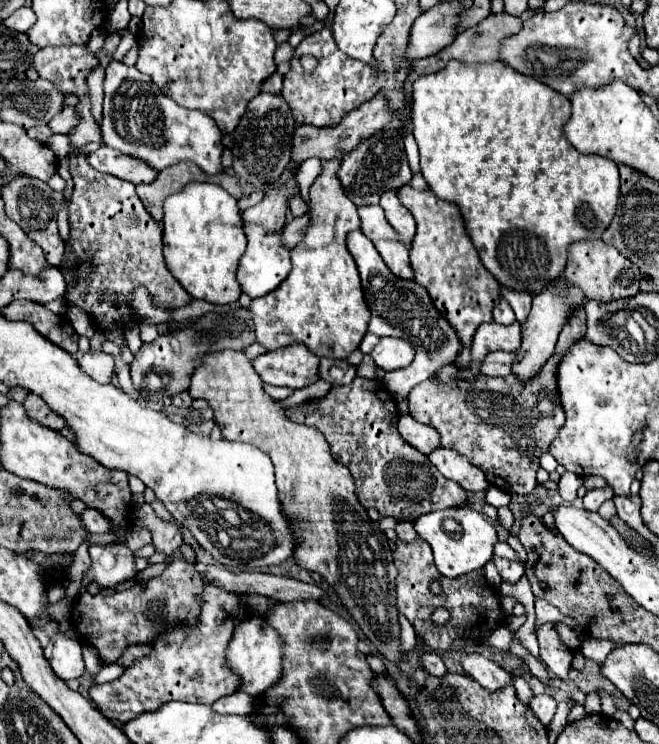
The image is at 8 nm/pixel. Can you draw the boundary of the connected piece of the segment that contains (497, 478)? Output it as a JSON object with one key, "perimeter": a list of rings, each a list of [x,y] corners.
{"perimeter":[[[576,306],[560,332],[556,354],[526,386],[508,374],[504,378],[480,376],[478,380],[452,380],[448,384],[420,382],[408,394],[410,416],[438,430],[442,446],[466,456],[480,468],[492,486],[510,494],[528,496],[536,488],[538,458],[548,452],[552,440],[564,424],[564,410],[556,392],[556,366],[568,346],[586,334],[584,306]]]}

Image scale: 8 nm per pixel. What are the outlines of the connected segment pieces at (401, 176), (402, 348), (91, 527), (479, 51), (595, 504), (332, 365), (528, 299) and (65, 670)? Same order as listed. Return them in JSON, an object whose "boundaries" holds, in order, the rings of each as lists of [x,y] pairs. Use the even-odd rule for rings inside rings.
{"boundaries":[[[[386,130],[380,132],[364,142],[358,144],[356,150],[352,150],[348,156],[344,156],[342,166],[338,170],[338,180],[344,186],[346,196],[356,204],[356,206],[368,206],[368,204],[378,204],[382,192],[388,190],[398,190],[400,186],[406,186],[412,178],[408,158],[404,152],[404,142],[398,130]]],[[[382,338],[370,356],[374,358],[376,366],[390,372],[408,366],[414,360],[414,354],[414,346],[404,338]]],[[[84,510],[84,514],[80,518],[88,532],[110,532],[112,524],[106,522],[98,510]]],[[[506,12],[490,14],[488,18],[484,18],[482,22],[478,22],[476,26],[462,30],[462,32],[456,36],[456,40],[454,40],[448,48],[444,48],[444,50],[440,50],[440,52],[436,52],[436,54],[432,54],[432,56],[428,56],[428,58],[422,58],[422,60],[414,62],[414,72],[410,74],[408,84],[404,84],[406,90],[408,90],[408,102],[410,102],[410,92],[412,92],[410,86],[412,86],[412,82],[414,82],[416,78],[420,78],[420,76],[424,76],[424,74],[438,72],[438,70],[444,68],[450,60],[460,60],[460,62],[464,62],[464,64],[496,62],[496,60],[500,60],[500,44],[502,44],[502,40],[508,38],[508,36],[512,36],[512,34],[518,34],[520,30],[522,30],[522,20],[516,18],[516,16],[512,16],[512,14],[506,14]]],[[[604,486],[604,488],[594,488],[594,490],[590,490],[586,496],[584,496],[584,508],[586,510],[598,510],[600,508],[600,504],[604,504],[606,500],[610,500],[614,496],[614,490],[612,490],[612,486]]],[[[321,358],[318,374],[328,384],[350,384],[356,378],[356,366],[348,364],[346,360]]],[[[502,288],[502,298],[512,306],[512,310],[516,312],[518,322],[524,322],[524,318],[530,312],[530,304],[532,304],[532,294],[528,292],[518,292],[518,290],[508,290]]],[[[56,632],[48,646],[44,648],[44,658],[48,660],[50,668],[60,680],[80,678],[84,674],[84,660],[82,660],[82,644],[78,640],[68,638],[66,634]]]]}

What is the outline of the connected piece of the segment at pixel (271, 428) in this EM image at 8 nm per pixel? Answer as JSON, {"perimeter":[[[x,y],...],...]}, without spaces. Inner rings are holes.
{"perimeter":[[[222,350],[216,354],[206,354],[206,364],[198,368],[192,376],[188,392],[192,398],[202,398],[208,402],[208,406],[214,410],[214,422],[220,426],[224,440],[248,442],[270,456],[276,468],[276,484],[282,500],[282,512],[288,514],[288,520],[292,522],[292,534],[296,542],[292,554],[294,562],[300,568],[318,572],[328,582],[328,586],[336,590],[344,608],[362,628],[366,638],[380,650],[380,654],[390,662],[400,662],[404,654],[400,648],[400,622],[396,610],[398,572],[392,562],[392,550],[384,532],[376,528],[374,522],[370,522],[366,510],[360,506],[350,470],[346,466],[338,466],[338,462],[330,454],[326,438],[316,428],[296,424],[290,418],[286,418],[286,408],[274,402],[262,390],[262,380],[252,368],[250,360],[244,356],[244,352]]]}

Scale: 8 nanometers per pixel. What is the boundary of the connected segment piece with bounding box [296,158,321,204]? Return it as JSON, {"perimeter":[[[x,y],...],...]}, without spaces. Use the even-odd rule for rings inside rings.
{"perimeter":[[[310,158],[302,163],[297,174],[300,193],[306,204],[309,202],[309,189],[315,178],[321,172],[321,162],[317,158]]]}

